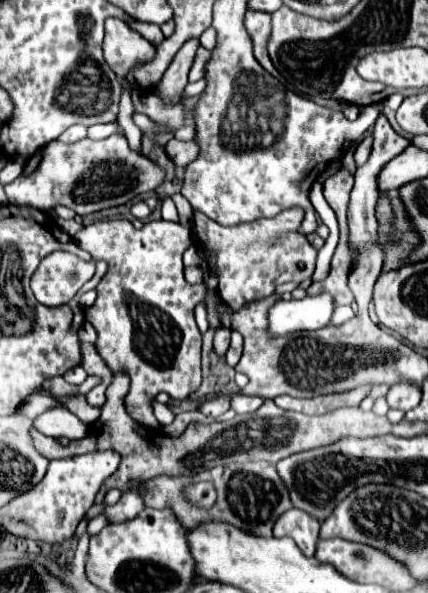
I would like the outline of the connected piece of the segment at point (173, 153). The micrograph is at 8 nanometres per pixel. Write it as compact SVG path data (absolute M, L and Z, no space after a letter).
M172 138L168 144L166 144L166 152L168 156L174 160L176 166L188 166L190 162L196 160L196 156L200 154L200 146L192 140L192 142L182 142L182 140L176 140Z

